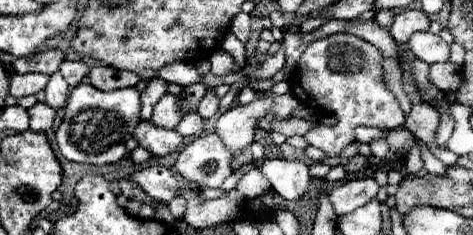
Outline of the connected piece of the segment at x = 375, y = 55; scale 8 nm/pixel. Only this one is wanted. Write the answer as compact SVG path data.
M334 33L322 37L306 47L302 57L298 59L296 69L292 71L290 87L292 93L306 105L318 103L328 115L334 115L338 123L322 125L316 123L304 139L322 149L328 157L338 157L350 143L356 141L356 127L380 127L380 129L396 129L402 125L404 113L400 109L398 99L390 93L384 83L384 67L382 53L372 43L348 33Z

